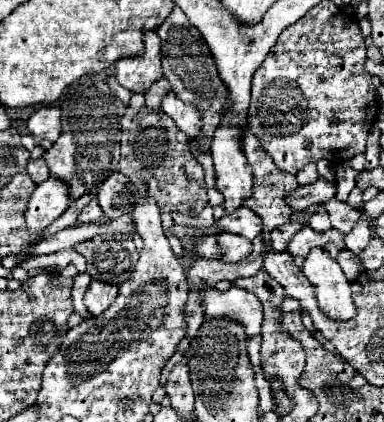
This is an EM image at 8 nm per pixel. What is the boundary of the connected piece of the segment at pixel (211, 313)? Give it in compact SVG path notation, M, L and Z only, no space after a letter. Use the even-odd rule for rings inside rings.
M231 286L227 292L217 292L215 288L209 288L203 292L203 304L207 320L223 316L241 322L249 338L261 332L261 302L255 294L243 288Z

